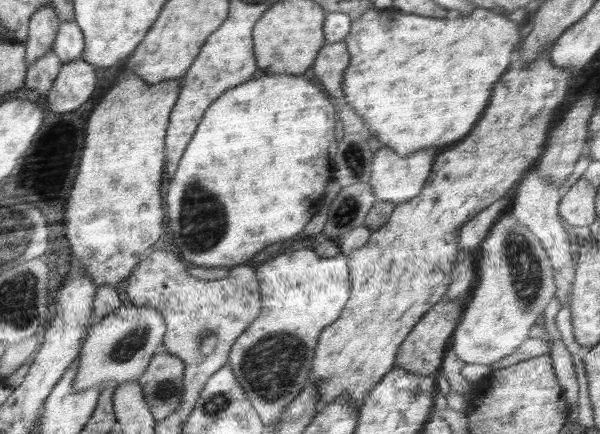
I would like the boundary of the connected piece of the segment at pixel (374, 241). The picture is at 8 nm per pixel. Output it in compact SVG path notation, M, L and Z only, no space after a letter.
M548 47L546 51L542 52L541 55L537 55L537 58L531 64L523 64L523 59L514 55L511 59L511 64L508 69L499 77L494 85L494 95L488 103L488 107L484 109L484 115L482 119L476 123L476 127L473 127L464 137L464 141L460 141L456 147L447 147L441 150L435 157L436 161L433 161L432 171L428 176L427 183L421 189L421 192L413 197L410 201L404 201L397 204L390 214L388 221L384 222L384 225L374 232L371 232L369 240L365 243L362 248L356 249L350 253L348 258L349 274L351 277L351 292L349 300L346 302L344 309L341 314L336 318L336 321L332 325L328 325L328 329L322 331L320 335L320 341L316 345L316 355L314 355L314 361L312 361L312 371L310 371L310 377L308 377L308 383L314 383L317 387L317 413L322 411L332 400L335 400L336 396L340 394L346 394L349 397L349 402L352 402L357 408L363 404L364 398L368 395L368 392L375 387L375 385L384 377L395 365L396 354L400 344L406 339L406 336L412 331L412 328L420 321L420 318L432 307L435 306L438 301L444 297L447 292L448 286L451 282L451 273L457 260L459 234L464 224L470 221L475 215L478 215L480 211L486 209L491 203L498 201L511 187L518 184L525 174L536 165L539 157L545 150L545 143L547 142L547 135L549 134L550 124L552 119L556 115L556 109L566 99L566 93L570 91L570 85L574 81L574 71L570 68L557 68L550 59L549 53L551 47Z

